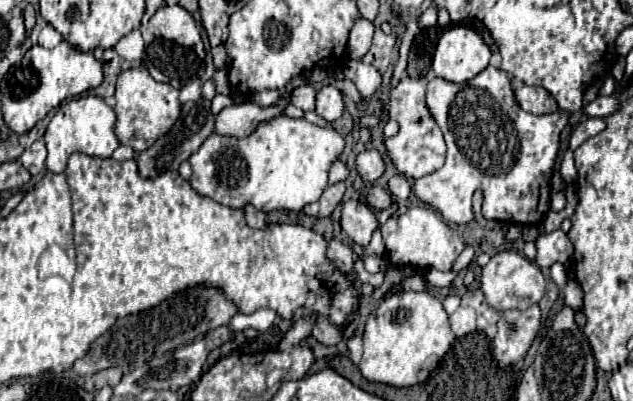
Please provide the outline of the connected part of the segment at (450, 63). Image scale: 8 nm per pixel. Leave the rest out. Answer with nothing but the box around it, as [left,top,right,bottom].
[432,26,490,82]

